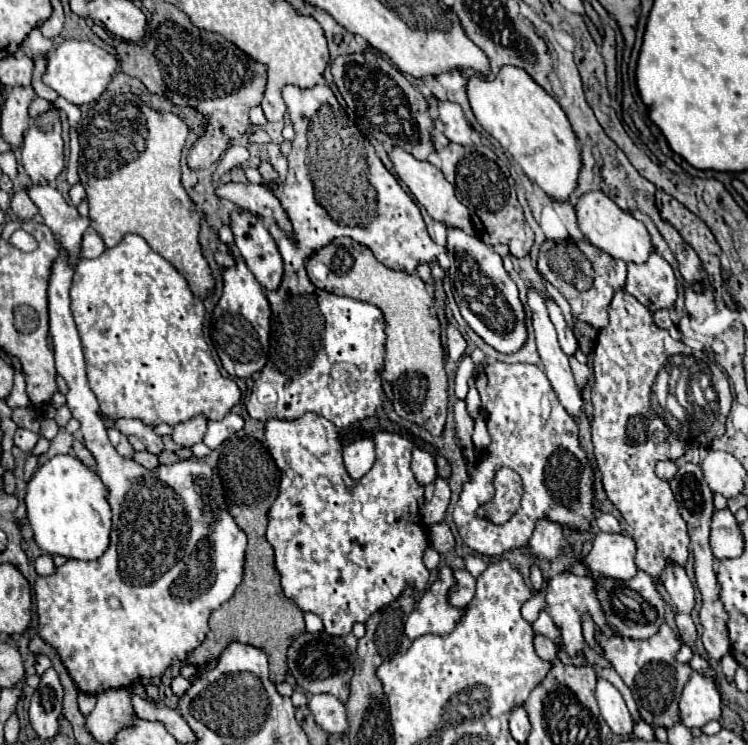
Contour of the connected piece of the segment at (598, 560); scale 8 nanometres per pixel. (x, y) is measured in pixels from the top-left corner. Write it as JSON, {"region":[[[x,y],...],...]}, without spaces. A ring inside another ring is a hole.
{"region":[[[598,532],[592,540],[590,554],[584,558],[584,566],[608,578],[628,580],[638,570],[634,564],[634,552],[636,544],[632,538],[624,534]]]}

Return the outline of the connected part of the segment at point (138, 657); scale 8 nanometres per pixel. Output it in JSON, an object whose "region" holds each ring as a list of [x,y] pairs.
{"region":[[[60,248],[58,258],[52,262],[48,280],[50,336],[54,344],[56,372],[68,384],[68,408],[82,426],[84,446],[92,452],[96,460],[96,474],[108,490],[108,502],[112,508],[112,540],[108,550],[98,560],[68,560],[64,566],[56,568],[54,574],[38,576],[34,580],[34,600],[38,616],[36,634],[46,644],[56,648],[74,684],[82,692],[96,696],[106,690],[124,688],[140,678],[162,676],[174,658],[184,660],[204,640],[210,612],[224,604],[242,580],[246,534],[228,514],[220,478],[206,462],[190,458],[170,466],[162,464],[158,470],[146,470],[134,460],[126,460],[116,454],[98,414],[98,400],[86,380],[80,336],[70,312],[68,292],[72,276],[74,266],[68,260],[68,252]]]}

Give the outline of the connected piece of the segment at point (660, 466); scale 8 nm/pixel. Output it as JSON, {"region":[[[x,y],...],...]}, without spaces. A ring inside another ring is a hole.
{"region":[[[658,462],[656,464],[656,476],[662,480],[672,480],[676,474],[676,464],[674,462]]]}

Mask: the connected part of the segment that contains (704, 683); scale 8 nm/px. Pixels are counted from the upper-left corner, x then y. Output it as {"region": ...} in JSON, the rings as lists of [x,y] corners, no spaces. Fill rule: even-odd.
{"region":[[[692,672],[688,684],[680,696],[680,722],[686,728],[702,728],[704,724],[720,718],[720,692],[712,676],[704,676],[700,672]]]}

